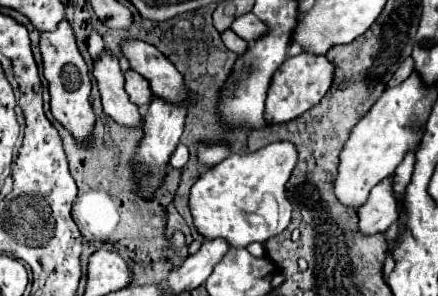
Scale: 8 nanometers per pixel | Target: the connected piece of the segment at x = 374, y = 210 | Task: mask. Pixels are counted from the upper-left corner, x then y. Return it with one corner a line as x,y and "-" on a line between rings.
394,174
384,178
380,184
376,184
368,196
368,200
360,206
360,230
364,234
376,234
386,232
392,222
398,218
398,200
392,192

